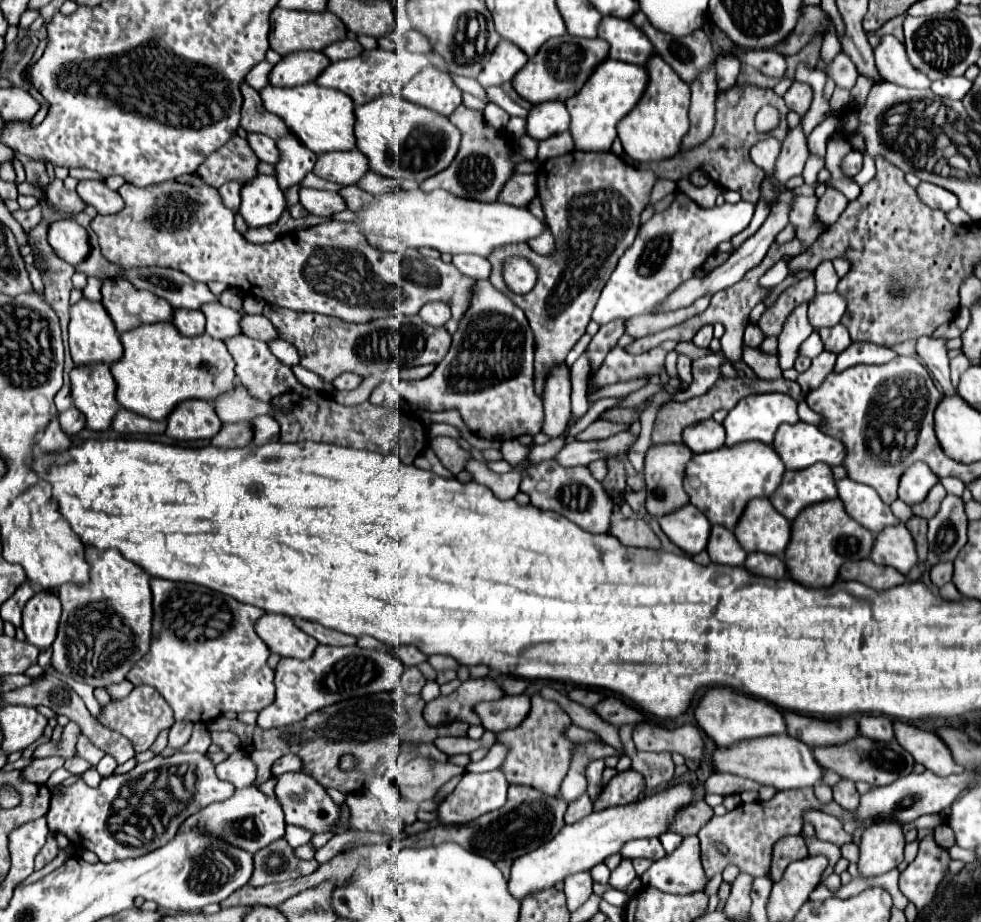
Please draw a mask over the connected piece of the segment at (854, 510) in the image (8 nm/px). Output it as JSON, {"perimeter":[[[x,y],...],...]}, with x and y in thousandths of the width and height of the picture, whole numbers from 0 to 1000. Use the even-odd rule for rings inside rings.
{"perimeter":[[[865,517],[855,520],[853,537],[861,548],[861,554],[888,578],[896,578],[900,572],[916,567],[910,561],[906,548],[902,548],[898,543],[894,533],[890,533],[888,528],[880,526],[880,524],[867,522]]]}

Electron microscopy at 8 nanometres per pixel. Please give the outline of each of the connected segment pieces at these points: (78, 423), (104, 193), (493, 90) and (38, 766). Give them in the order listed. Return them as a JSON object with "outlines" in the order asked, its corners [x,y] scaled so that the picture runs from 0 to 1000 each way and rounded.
{"outlines":[[[[70,441],[68,446],[60,448],[60,454],[62,454],[62,465],[68,472],[76,472],[87,463],[87,450],[78,441]]],[[[83,196],[78,201],[81,214],[99,227],[101,233],[117,233],[125,227],[125,216],[119,207],[109,205],[105,196]]],[[[499,94],[495,98],[496,104],[501,111],[508,113],[520,126],[535,128],[538,120],[527,114],[510,94]]],[[[48,821],[48,823],[36,823],[30,832],[23,834],[23,843],[28,847],[34,847],[34,849],[48,849],[48,845],[52,843],[52,838],[60,832],[64,832],[66,823],[64,821]]]]}

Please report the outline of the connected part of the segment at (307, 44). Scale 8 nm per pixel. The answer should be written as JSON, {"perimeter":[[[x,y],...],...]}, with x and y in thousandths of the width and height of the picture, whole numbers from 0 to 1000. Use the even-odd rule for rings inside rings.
{"perimeter":[[[280,8],[274,16],[276,23],[276,36],[274,36],[274,47],[276,53],[282,55],[284,60],[293,60],[299,55],[329,55],[329,51],[352,42],[352,27],[348,25],[348,21],[344,21],[344,16],[339,16],[337,12],[329,12],[329,14],[315,14],[315,12],[295,12],[295,10],[286,10]]]}

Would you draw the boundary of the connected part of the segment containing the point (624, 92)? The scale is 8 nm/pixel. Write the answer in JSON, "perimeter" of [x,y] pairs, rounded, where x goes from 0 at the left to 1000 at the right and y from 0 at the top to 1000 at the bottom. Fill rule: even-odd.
{"perimeter":[[[617,64],[617,68],[613,68],[609,73],[609,77],[598,86],[596,94],[592,94],[592,99],[588,103],[584,103],[576,110],[578,120],[582,125],[580,144],[584,149],[586,162],[590,162],[590,164],[621,164],[623,155],[629,149],[627,136],[653,107],[657,94],[660,94],[657,73],[645,73],[643,68]]]}

